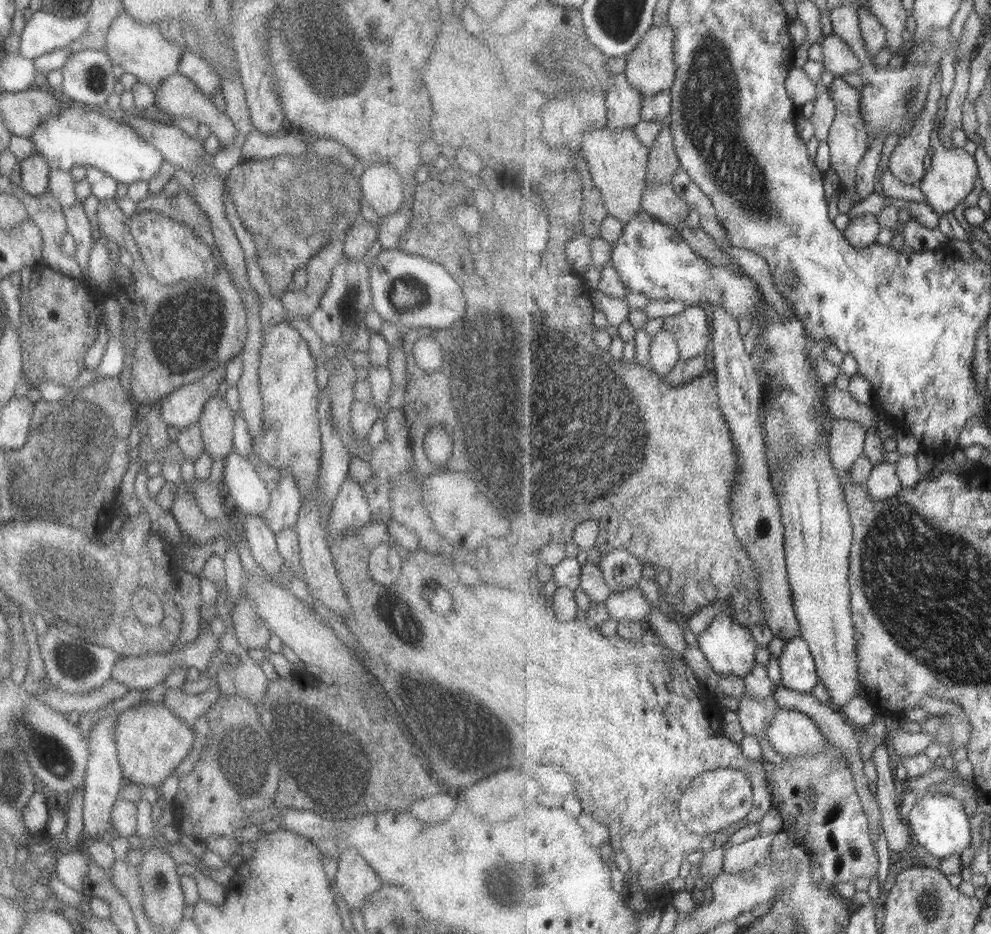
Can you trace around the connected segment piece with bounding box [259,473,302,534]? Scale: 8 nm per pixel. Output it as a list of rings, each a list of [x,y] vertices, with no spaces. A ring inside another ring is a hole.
[[[288,473],[281,475],[270,492],[267,508],[259,514],[268,528],[277,534],[282,528],[293,527],[302,501],[295,481]]]

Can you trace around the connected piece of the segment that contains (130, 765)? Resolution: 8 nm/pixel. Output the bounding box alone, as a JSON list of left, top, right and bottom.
[114,703,193,787]

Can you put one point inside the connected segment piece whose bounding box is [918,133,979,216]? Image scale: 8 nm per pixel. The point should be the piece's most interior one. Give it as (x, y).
(953, 173)

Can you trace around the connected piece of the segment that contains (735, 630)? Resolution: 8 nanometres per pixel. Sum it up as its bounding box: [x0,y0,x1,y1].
[697,612,759,677]

